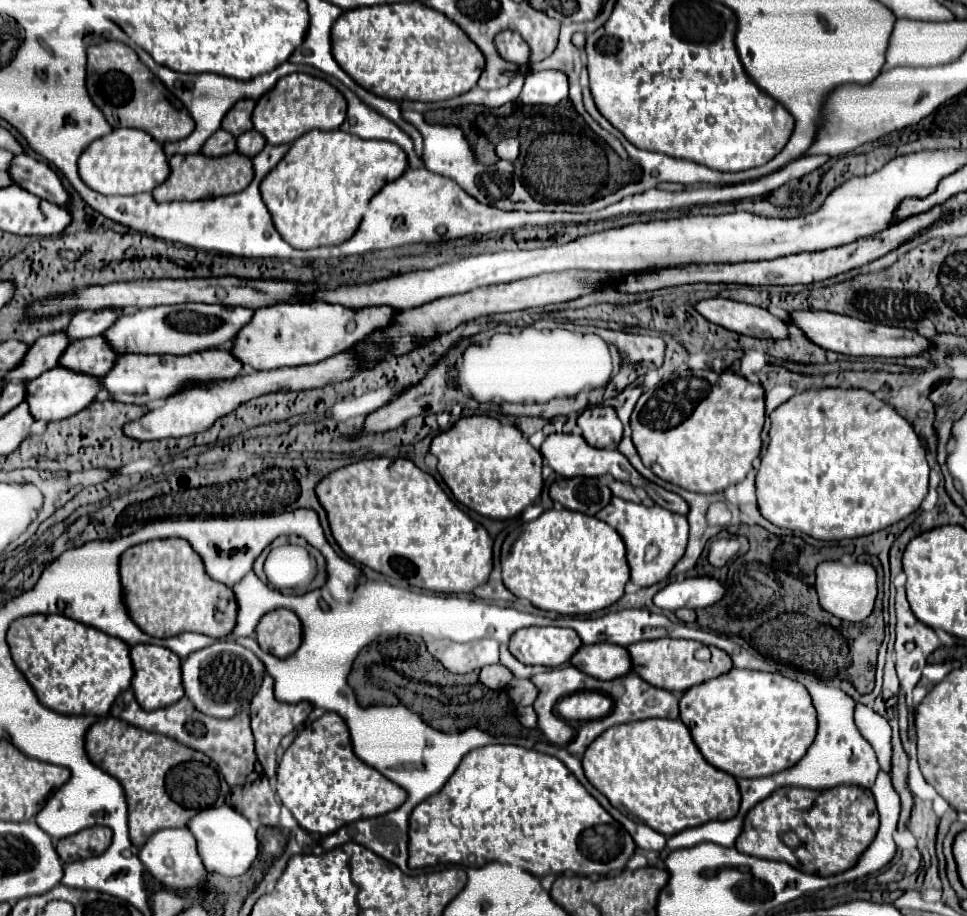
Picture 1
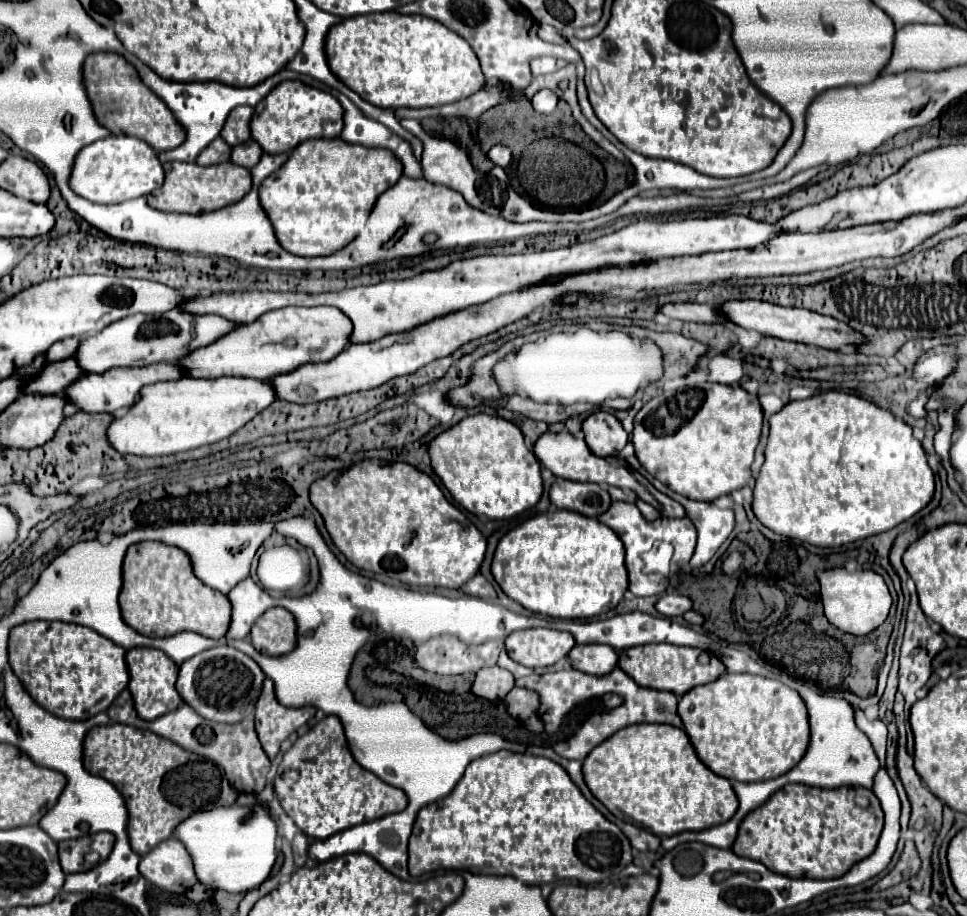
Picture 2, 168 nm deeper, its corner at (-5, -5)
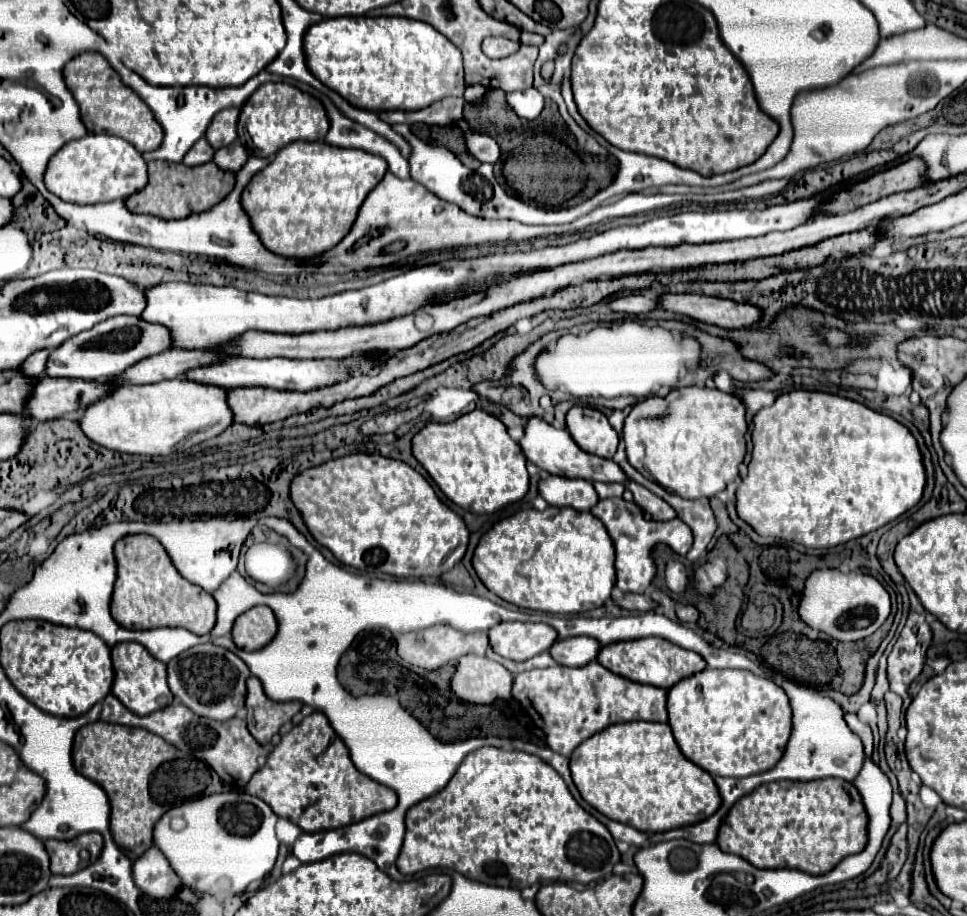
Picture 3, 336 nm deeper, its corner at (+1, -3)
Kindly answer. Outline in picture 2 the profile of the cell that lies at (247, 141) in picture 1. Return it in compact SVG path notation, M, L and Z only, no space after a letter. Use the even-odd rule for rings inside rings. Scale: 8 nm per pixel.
M247 140L245 144L237 144L231 148L231 162L251 170L257 164L257 160L261 158L261 154L263 154L261 146L255 140Z

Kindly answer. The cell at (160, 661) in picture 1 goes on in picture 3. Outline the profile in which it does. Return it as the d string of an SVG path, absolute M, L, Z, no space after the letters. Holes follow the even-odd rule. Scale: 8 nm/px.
M123 642L111 648L111 660L115 668L115 680L111 694L117 696L131 712L139 716L147 716L155 710L161 710L173 702L173 694L167 686L167 672L165 664L153 658L145 646L139 646L137 642Z

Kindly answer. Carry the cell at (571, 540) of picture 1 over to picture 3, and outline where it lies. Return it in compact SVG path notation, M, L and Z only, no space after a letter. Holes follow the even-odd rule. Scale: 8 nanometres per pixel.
M535 508L521 509L517 514L503 518L481 538L473 568L481 582L497 594L501 600L523 606L527 610L541 610L551 614L579 614L603 606L609 600L615 586L615 548L603 522L591 512L579 512L573 508L553 508L539 511Z

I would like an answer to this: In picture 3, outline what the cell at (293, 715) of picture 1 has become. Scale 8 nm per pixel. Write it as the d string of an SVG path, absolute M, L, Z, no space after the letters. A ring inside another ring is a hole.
M259 678L247 680L247 728L259 744L269 744L279 728L301 710L301 702L275 702L263 692Z

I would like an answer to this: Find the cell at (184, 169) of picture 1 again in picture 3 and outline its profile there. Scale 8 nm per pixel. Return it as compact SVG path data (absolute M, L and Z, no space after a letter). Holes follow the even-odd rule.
M155 160L149 162L149 182L143 190L131 194L125 204L129 210L139 214L153 214L159 218L187 218L189 214L209 210L219 204L235 186L235 174L229 170L221 170L215 162L207 162L201 166L185 166L175 162Z

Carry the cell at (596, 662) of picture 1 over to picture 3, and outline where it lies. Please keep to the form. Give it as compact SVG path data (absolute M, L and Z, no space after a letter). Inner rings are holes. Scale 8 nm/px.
M575 636L557 640L551 646L551 656L563 666L585 666L595 660L601 650L601 644L589 636Z

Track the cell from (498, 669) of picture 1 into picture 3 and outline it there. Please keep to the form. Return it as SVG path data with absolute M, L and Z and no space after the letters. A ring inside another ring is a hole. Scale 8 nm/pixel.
M465 656L459 658L457 672L451 678L453 692L469 702L489 704L497 698L509 698L513 674L501 664L481 658Z

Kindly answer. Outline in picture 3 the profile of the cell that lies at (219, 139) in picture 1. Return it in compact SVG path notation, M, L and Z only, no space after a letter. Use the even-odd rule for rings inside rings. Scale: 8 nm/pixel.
M201 138L201 140L195 142L195 146L187 152L187 156L183 158L183 164L187 164L187 166L199 166L199 164L203 164L203 162L211 162L211 160L213 160L213 154L215 154L215 150L211 148L211 144L209 144L205 138Z

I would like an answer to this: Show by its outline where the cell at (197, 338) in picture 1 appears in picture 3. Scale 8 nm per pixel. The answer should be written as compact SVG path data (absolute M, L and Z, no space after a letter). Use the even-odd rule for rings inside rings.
M123 314L107 318L105 322L93 326L91 330L85 330L83 334L77 334L75 338L63 342L63 346L51 352L45 372L49 376L65 378L119 378L119 374L123 374L135 362L161 354L171 346L173 346L171 330L167 330L167 326L143 322L137 316Z

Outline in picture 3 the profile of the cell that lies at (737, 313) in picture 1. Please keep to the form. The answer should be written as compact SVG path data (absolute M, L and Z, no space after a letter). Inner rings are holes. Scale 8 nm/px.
M631 294L631 296L621 296L621 298L615 298L613 302L609 302L609 306L615 310L615 312L621 312L621 314L645 314L645 312L653 312L659 306L659 300L653 300L653 298L647 298L643 294Z

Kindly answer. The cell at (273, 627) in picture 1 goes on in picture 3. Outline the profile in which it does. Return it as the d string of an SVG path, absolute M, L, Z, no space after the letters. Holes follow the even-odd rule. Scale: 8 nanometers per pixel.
M255 606L233 626L233 642L243 650L261 650L277 634L277 618L269 606Z

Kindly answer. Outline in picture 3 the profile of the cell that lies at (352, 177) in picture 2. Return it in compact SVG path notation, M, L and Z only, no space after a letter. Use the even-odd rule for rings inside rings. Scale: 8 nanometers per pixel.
M291 142L287 144L273 162L257 172L245 186L241 202L247 210L253 230L259 234L263 246L275 254L289 258L313 258L331 250L351 230L357 212L367 194L383 180L387 162L365 150L351 150L331 146L327 142Z

